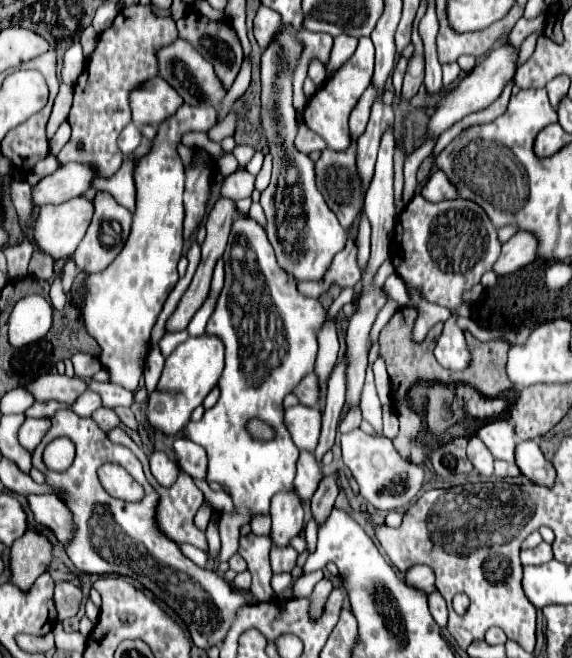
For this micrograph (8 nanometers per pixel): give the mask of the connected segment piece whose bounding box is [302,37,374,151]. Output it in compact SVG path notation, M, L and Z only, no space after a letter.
M362 37L360 43L358 43L358 49L354 51L354 55L340 69L336 69L334 75L330 75L324 81L322 89L318 89L312 95L312 99L306 103L304 115L302 115L306 127L312 129L320 137L324 137L330 149L344 151L350 146L348 115L354 109L354 105L358 103L364 89L370 85L372 71L374 71L374 45L372 45L372 41L368 37Z

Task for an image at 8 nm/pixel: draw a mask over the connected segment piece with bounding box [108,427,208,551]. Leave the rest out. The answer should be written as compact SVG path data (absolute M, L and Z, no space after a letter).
M116 427L116 429L108 431L108 437L110 437L110 441L114 441L114 443L122 443L122 445L126 445L128 449L132 449L132 453L140 459L140 463L142 463L142 467L144 467L146 479L148 479L150 485L158 491L158 495L160 495L160 503L158 503L158 507L156 507L156 523L158 523L160 531L164 531L164 533L166 533L172 541L176 541L178 545L180 545L180 543L190 543L190 545L196 545L196 547L202 549L202 551L208 551L208 543L206 543L204 533L194 525L196 507L200 507L200 505L204 503L204 495L202 495L202 491L194 485L192 477L190 477L188 473L180 473L178 479L174 481L174 485L170 485L170 487L162 487L162 485L154 479L154 475L150 473L148 457L146 457L144 453L140 453L140 447L138 447L138 445L126 435L126 431L122 431L120 427Z

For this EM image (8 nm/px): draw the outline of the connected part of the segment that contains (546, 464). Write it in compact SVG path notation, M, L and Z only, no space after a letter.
M522 441L516 445L516 465L524 477L538 485L550 487L556 479L552 463L544 457L544 453L534 441Z

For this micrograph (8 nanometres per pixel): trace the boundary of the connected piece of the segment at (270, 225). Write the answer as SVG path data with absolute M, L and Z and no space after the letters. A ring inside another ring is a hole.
M284 25L284 31L262 55L262 127L274 157L274 169L270 185L262 191L260 205L266 215L266 235L276 251L278 265L296 281L322 281L330 261L346 243L346 229L342 229L316 189L314 161L294 149L296 111L292 107L292 71L300 51L302 45L294 41L292 27ZM288 181L294 181L294 185Z

